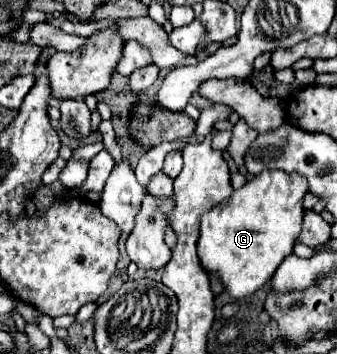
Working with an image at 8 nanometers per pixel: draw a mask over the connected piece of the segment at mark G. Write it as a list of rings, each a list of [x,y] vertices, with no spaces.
[[[278,169],[262,171],[224,199],[224,203],[218,203],[200,217],[198,255],[202,267],[218,275],[228,295],[234,299],[252,295],[274,275],[282,259],[292,253],[302,229],[302,201],[306,193],[308,181],[304,181],[302,175]]]

